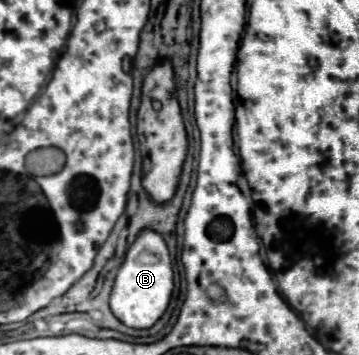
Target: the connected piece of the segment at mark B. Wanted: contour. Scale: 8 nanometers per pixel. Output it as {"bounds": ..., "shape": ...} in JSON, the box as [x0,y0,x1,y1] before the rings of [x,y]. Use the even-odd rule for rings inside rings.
{"bounds":[111,228,173,328],"shape":[[[143,228],[135,242],[129,246],[125,260],[117,272],[111,290],[111,312],[131,328],[151,328],[167,310],[173,292],[173,268],[171,256],[163,236],[153,228]]]}

